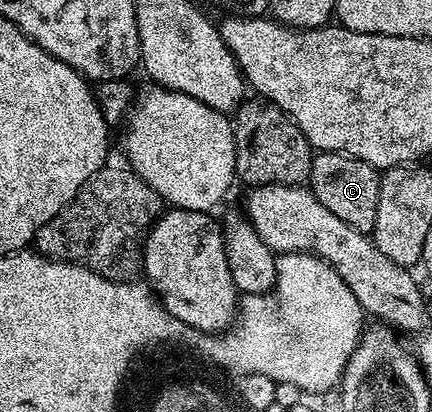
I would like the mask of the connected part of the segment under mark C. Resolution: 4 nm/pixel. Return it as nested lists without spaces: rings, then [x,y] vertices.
[[[319,152],[311,161],[309,187],[325,210],[333,210],[333,214],[337,214],[341,222],[349,222],[353,230],[371,234],[377,222],[379,177],[380,173],[372,164],[347,156],[344,152]]]

